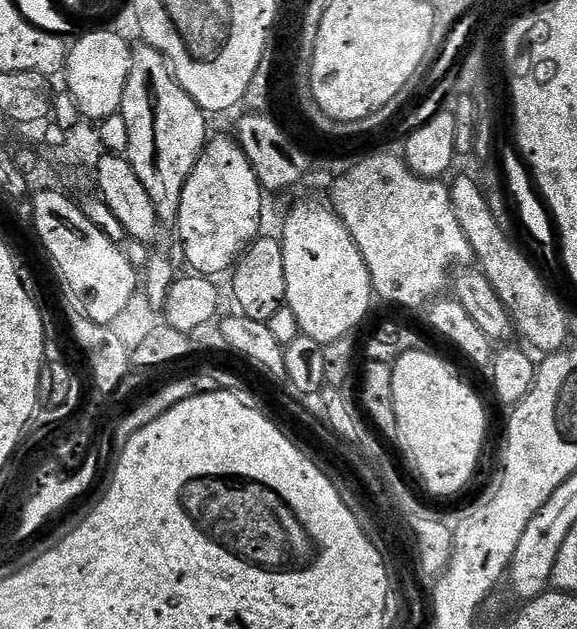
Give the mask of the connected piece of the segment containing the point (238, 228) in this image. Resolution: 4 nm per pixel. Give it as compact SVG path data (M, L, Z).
M212 135L193 166L181 194L177 227L183 256L192 273L208 278L230 273L260 235L265 189L238 139Z

